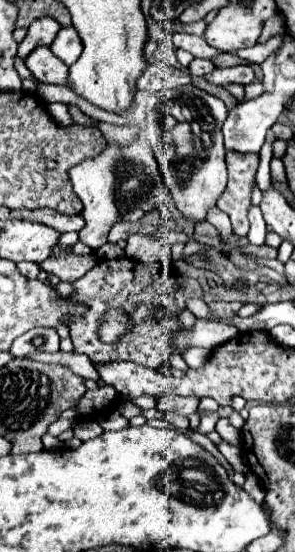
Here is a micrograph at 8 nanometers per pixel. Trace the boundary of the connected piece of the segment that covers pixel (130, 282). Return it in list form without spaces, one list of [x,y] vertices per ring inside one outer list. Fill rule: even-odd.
[[[125,257],[97,261],[97,265],[93,265],[81,279],[73,283],[75,293],[71,297],[75,301],[89,305],[87,315],[73,319],[69,325],[75,351],[89,355],[89,359],[95,365],[107,363],[107,361],[135,361],[139,365],[159,369],[163,363],[167,363],[171,355],[173,333],[179,329],[179,321],[177,321],[179,311],[185,309],[185,301],[189,297],[201,297],[201,287],[195,279],[187,279],[185,285],[177,291],[173,291],[173,283],[175,283],[173,271],[167,271],[159,263],[147,265],[147,263],[139,263]],[[157,305],[165,305],[171,311],[171,317],[167,321],[159,323],[153,319],[153,311]],[[109,309],[125,311],[133,325],[131,331],[121,341],[115,341],[115,343],[99,341],[99,333],[97,333]]]

